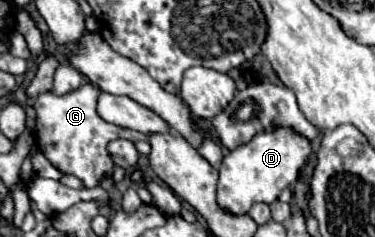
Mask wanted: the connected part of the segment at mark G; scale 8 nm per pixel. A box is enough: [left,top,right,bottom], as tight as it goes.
[34,83,140,189]

